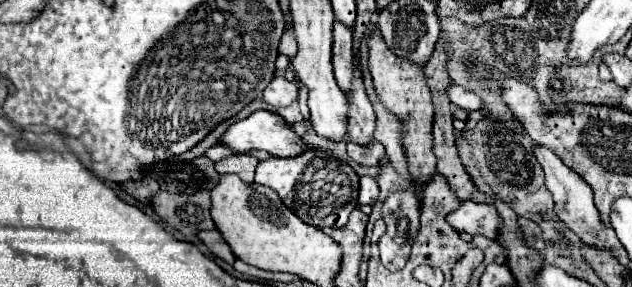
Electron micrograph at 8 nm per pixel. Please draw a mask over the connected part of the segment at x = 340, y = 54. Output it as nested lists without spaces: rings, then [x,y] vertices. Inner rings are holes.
[[[335,21],[333,27],[333,73],[337,85],[349,95],[351,83],[357,73],[355,67],[355,49],[353,49],[353,31]]]

